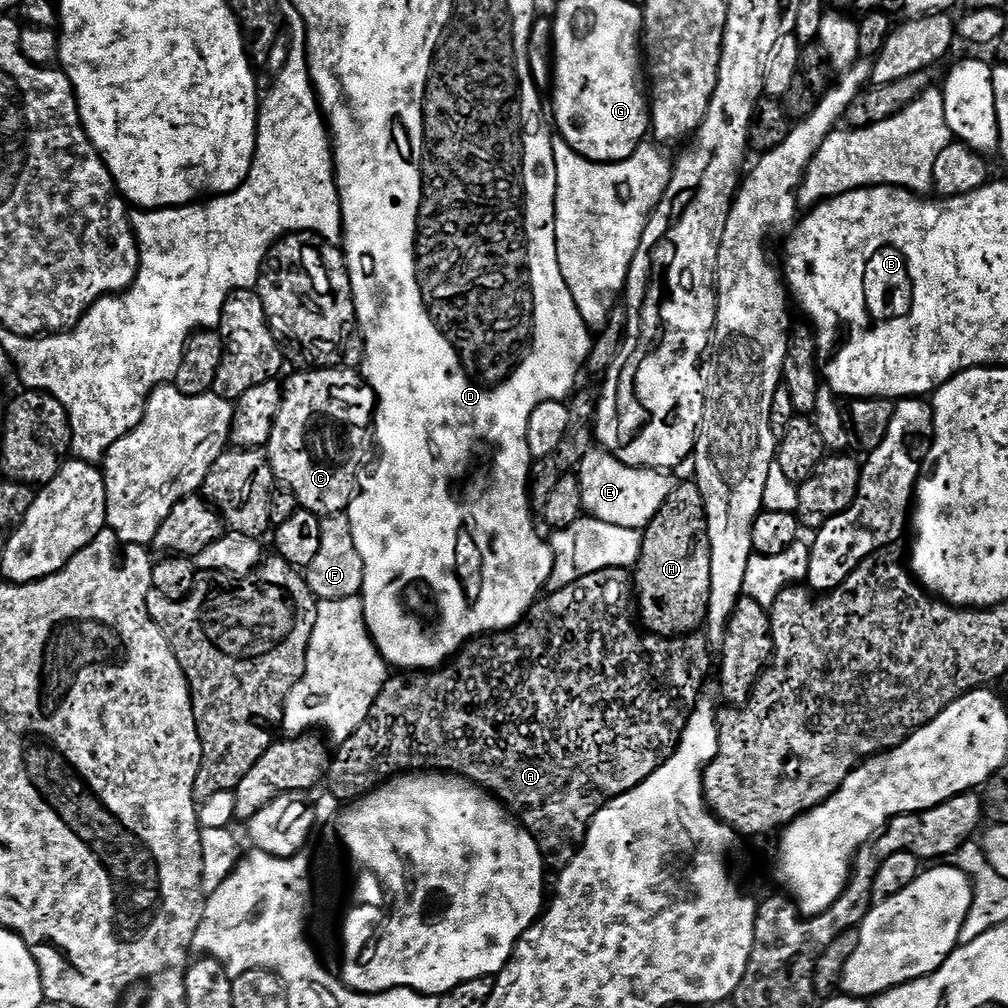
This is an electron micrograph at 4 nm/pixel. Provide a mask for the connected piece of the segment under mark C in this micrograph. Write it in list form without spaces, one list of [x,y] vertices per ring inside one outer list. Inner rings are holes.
[[[339,367],[312,368],[309,372],[294,373],[288,384],[286,380],[283,385],[284,401],[274,422],[272,437],[266,445],[277,481],[294,490],[303,511],[312,512],[321,518],[347,513],[348,503],[358,491],[360,467],[368,456],[370,433],[374,428],[376,414],[376,391],[355,367]]]

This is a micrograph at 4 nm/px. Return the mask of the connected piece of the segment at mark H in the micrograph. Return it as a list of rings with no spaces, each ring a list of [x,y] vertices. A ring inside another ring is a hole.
[[[695,482],[677,483],[676,489],[662,502],[662,510],[643,529],[640,561],[634,569],[634,604],[644,607],[644,617],[658,636],[691,636],[705,627],[710,606],[711,550],[707,514],[702,494]]]

